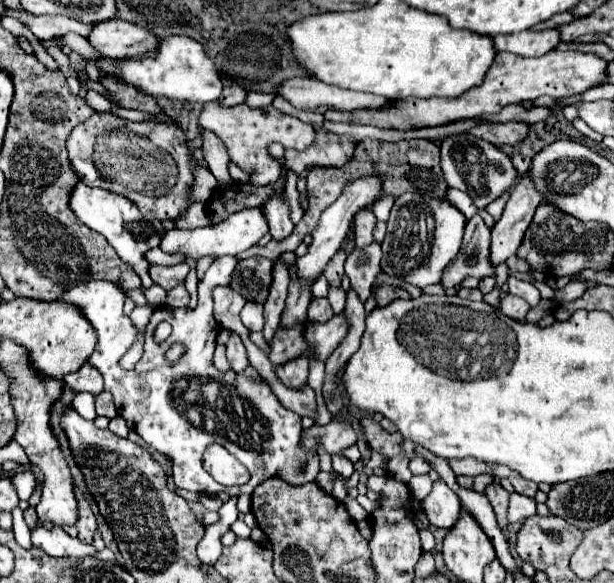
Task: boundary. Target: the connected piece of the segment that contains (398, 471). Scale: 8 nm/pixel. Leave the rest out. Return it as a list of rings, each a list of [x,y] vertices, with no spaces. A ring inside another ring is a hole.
[[[396,456],[389,460],[389,473],[396,479],[405,484],[408,484],[412,478],[412,473],[409,470],[409,459],[402,456]]]

